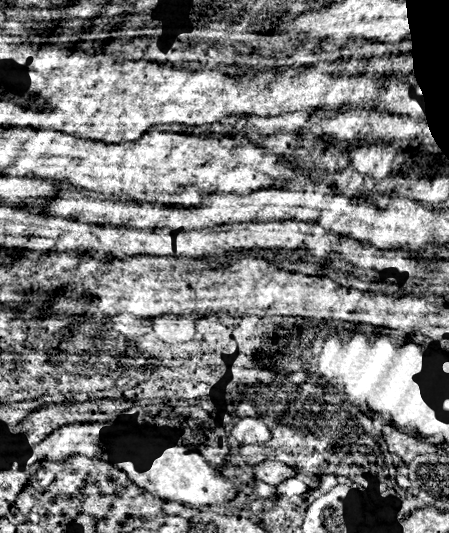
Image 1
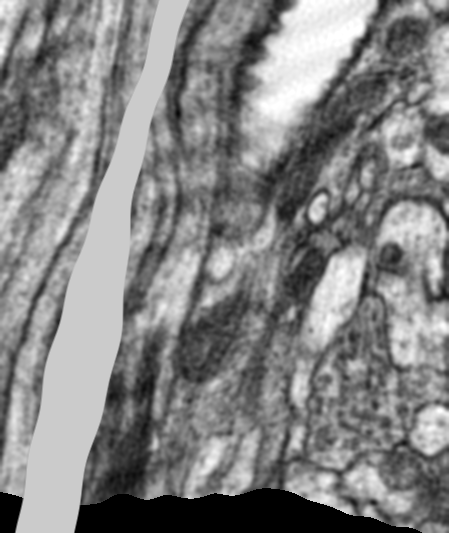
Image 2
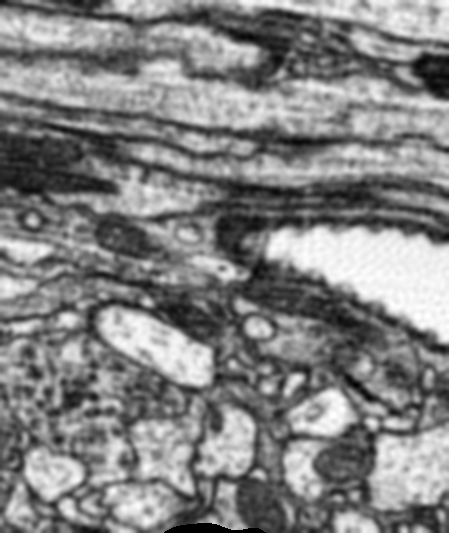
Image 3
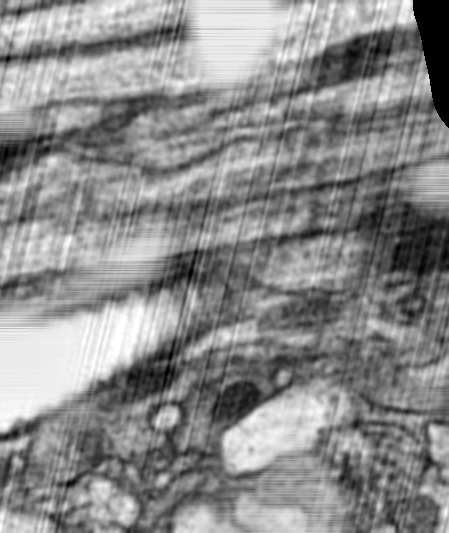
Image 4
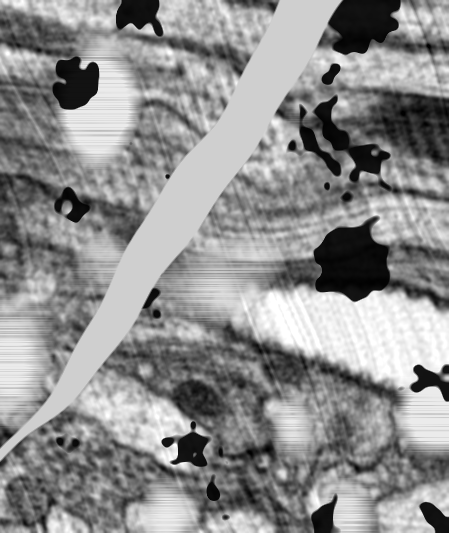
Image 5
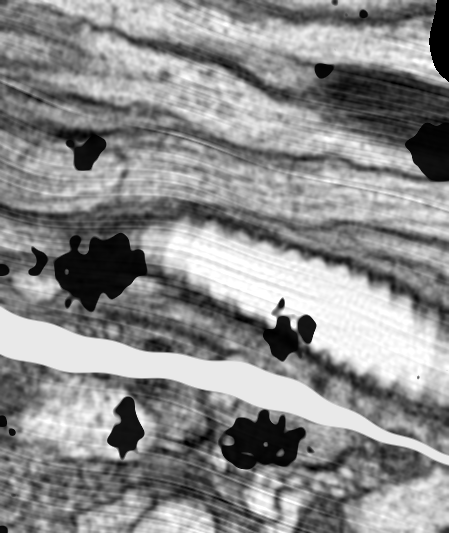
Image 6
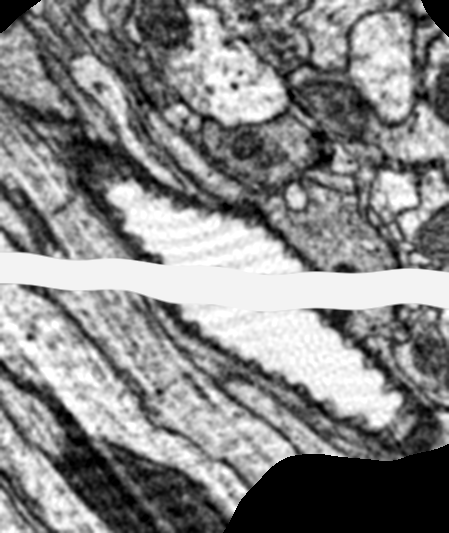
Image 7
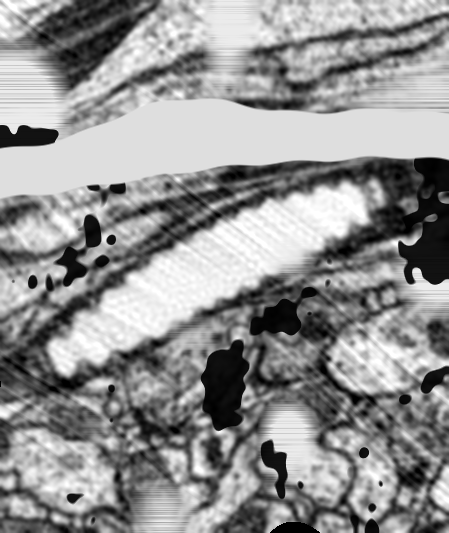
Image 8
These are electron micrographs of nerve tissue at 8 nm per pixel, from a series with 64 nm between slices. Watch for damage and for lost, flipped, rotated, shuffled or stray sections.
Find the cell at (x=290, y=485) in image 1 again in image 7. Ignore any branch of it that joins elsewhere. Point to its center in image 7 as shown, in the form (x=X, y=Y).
(x=341, y=160)

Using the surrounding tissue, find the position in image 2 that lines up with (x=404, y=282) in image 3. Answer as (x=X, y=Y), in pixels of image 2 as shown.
(x=299, y=86)

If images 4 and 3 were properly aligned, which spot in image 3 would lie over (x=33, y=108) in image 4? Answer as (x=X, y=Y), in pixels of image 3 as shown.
(x=398, y=32)

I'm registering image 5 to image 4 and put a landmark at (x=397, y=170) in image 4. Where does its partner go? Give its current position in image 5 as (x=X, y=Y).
(x=5, y=141)

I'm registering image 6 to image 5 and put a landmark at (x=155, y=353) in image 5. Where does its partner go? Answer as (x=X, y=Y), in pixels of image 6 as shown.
(x=122, y=315)

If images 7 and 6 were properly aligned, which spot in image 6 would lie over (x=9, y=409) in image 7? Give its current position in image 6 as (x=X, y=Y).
(x=247, y=48)

